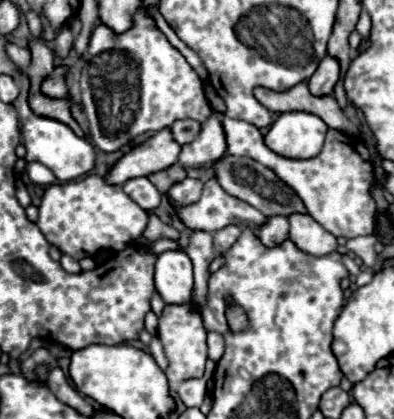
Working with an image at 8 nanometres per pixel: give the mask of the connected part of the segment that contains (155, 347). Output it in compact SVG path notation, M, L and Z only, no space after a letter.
M152 336L152 342L148 344L148 350L154 354L158 366L164 370L164 368L168 366L168 360L166 360L166 356L164 356L164 352L162 352L162 344L160 344L160 340L158 340L156 336Z

